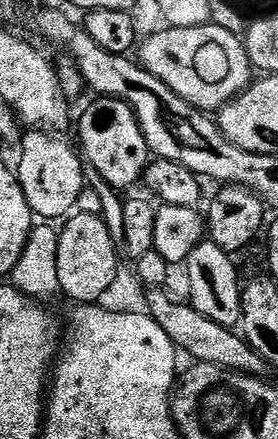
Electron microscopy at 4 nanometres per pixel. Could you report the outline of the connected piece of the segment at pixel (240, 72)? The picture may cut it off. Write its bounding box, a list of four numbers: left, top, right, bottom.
[137,24,253,112]

